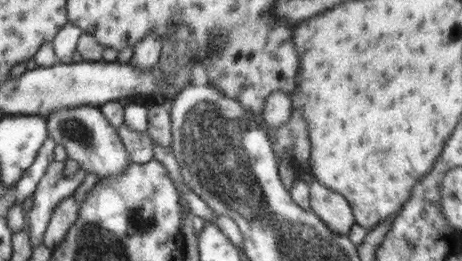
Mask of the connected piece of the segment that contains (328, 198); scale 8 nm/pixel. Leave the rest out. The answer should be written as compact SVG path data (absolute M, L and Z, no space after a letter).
M314 178L308 183L307 208L333 231L346 235L354 224L348 201L339 193L330 191Z

